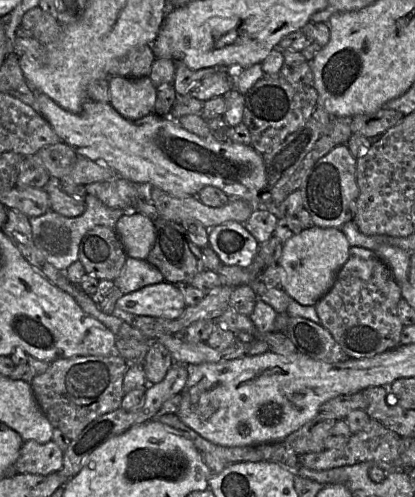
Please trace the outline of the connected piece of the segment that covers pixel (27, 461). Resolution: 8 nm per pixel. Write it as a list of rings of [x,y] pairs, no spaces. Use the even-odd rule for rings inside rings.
[[[35,440],[24,442],[17,462],[16,471],[48,475],[58,472],[63,466],[63,451],[53,441],[39,443]]]

